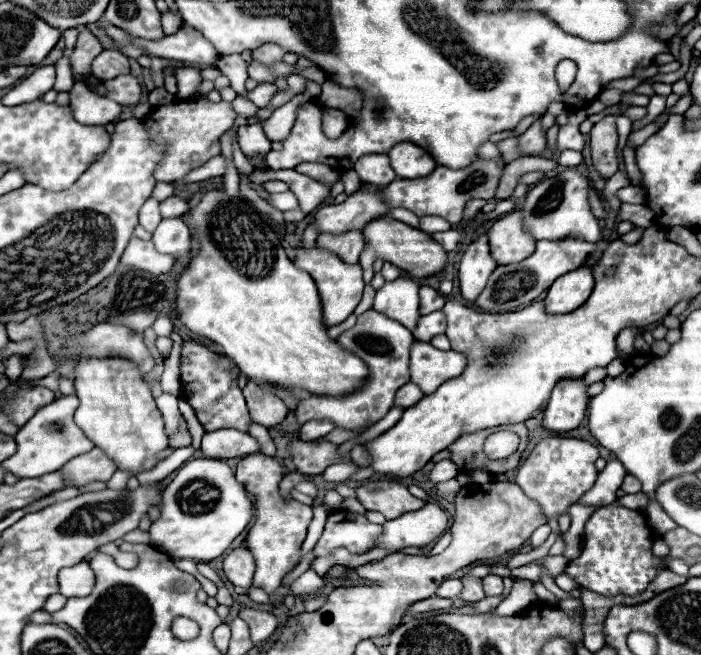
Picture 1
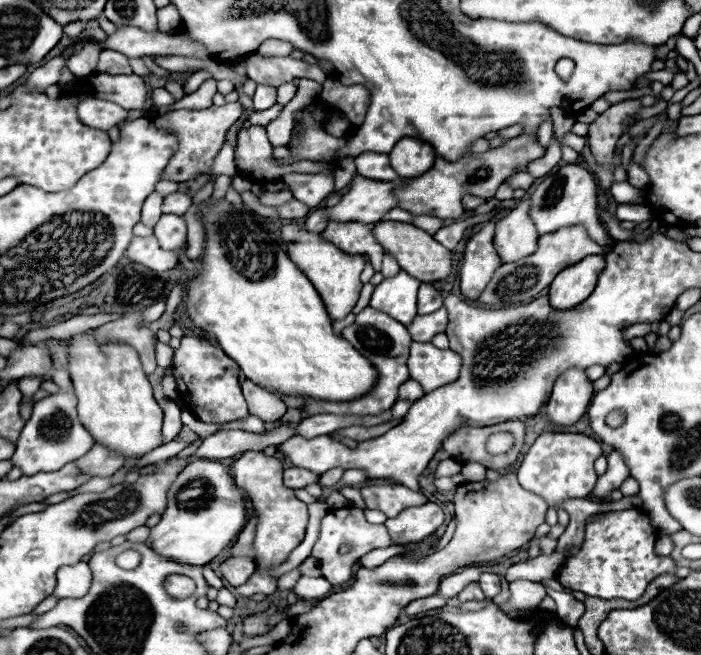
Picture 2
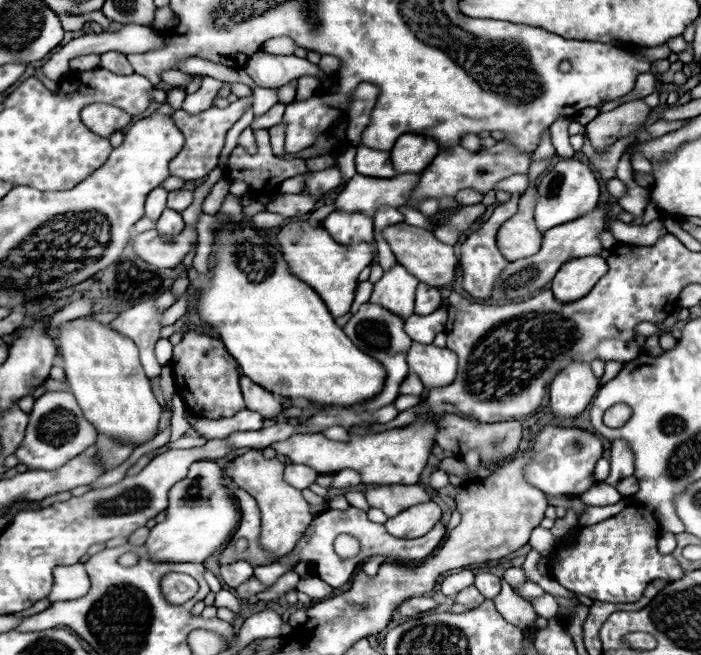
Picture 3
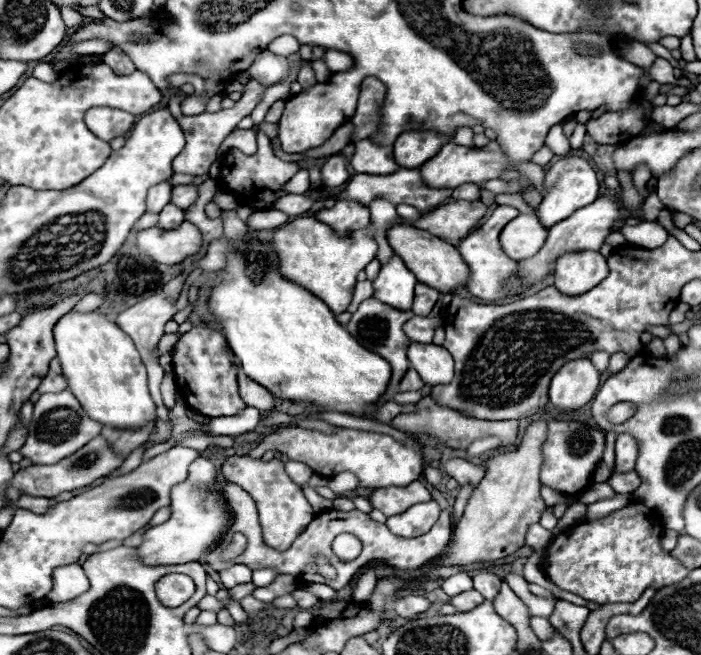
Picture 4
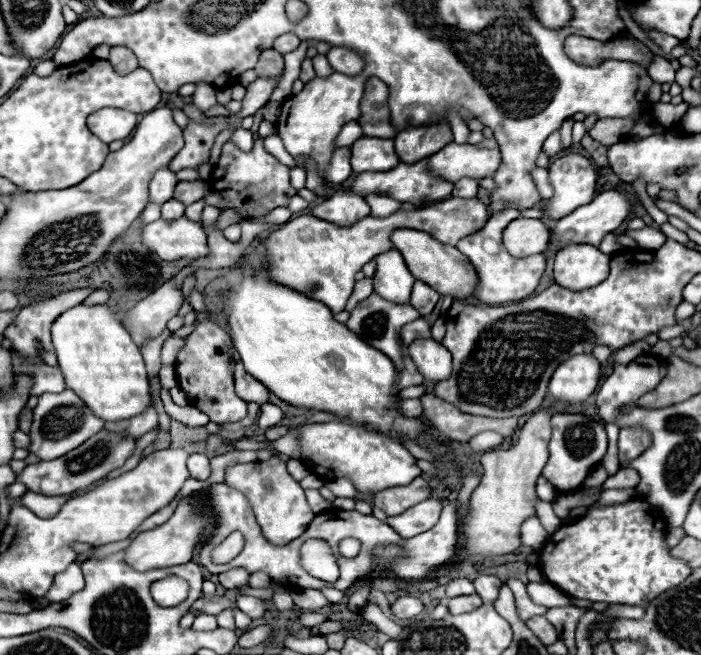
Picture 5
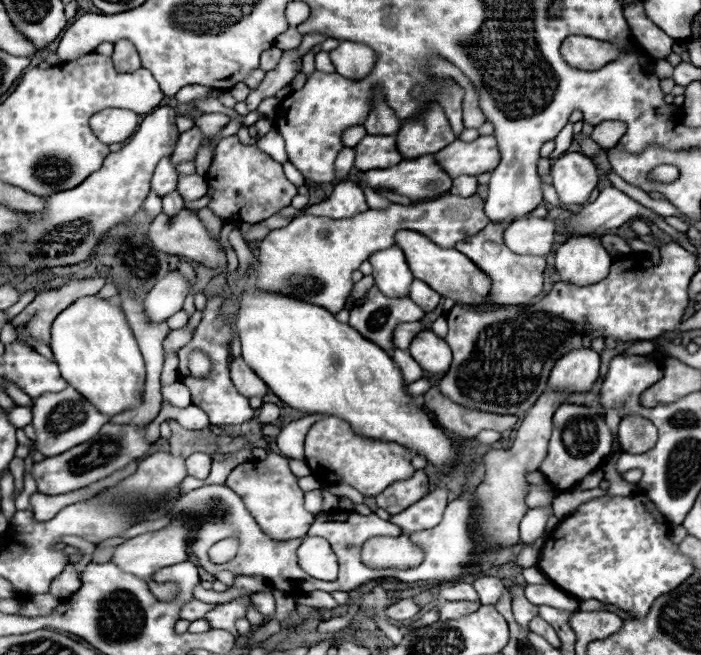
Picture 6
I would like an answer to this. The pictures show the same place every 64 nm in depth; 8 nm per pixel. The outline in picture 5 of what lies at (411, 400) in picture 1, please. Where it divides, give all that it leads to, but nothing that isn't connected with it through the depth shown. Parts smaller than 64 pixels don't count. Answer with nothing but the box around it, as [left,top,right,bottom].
[398,356,424,390]

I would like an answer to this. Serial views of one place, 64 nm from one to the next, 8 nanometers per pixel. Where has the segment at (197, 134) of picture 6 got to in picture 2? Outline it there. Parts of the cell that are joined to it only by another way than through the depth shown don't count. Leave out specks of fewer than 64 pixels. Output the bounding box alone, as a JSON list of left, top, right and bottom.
[152,102,242,182]

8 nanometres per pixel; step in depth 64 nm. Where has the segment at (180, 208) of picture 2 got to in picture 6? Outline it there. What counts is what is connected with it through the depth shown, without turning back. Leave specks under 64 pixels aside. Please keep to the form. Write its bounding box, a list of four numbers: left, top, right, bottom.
[178,174,206,202]

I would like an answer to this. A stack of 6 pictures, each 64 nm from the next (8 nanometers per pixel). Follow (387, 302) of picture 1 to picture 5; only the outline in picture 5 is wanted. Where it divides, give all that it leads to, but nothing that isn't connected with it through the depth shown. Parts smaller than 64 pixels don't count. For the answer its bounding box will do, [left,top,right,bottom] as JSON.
[374,250,416,302]

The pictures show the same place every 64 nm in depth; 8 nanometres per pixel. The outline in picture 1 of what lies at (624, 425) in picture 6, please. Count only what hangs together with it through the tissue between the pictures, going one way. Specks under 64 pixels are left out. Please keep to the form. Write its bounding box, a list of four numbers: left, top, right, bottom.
[580,460,628,506]

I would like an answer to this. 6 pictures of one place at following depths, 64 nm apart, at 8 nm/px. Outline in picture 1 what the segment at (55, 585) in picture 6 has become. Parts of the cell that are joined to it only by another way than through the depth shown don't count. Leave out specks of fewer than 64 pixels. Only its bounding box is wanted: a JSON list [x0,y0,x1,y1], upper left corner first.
[58,562,94,598]

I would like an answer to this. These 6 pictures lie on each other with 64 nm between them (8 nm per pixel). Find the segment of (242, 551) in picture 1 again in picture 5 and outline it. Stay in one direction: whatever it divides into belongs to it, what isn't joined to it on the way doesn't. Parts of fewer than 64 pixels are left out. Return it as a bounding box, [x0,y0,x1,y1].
[218,568,250,588]

